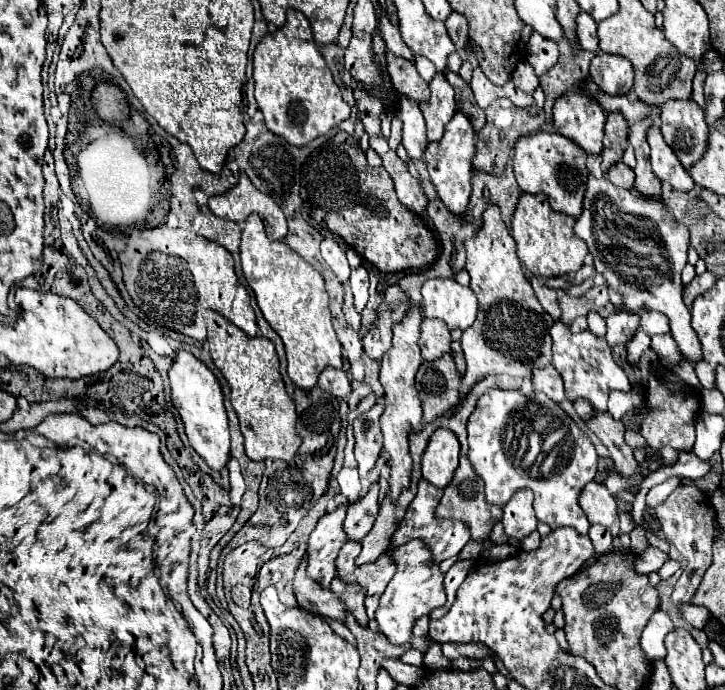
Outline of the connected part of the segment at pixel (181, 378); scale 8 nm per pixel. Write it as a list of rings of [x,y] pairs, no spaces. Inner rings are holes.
[[[178,350],[168,370],[168,380],[172,388],[172,404],[184,422],[190,446],[206,460],[212,470],[224,468],[230,458],[230,434],[224,410],[224,396],[216,376],[196,356],[186,350]]]

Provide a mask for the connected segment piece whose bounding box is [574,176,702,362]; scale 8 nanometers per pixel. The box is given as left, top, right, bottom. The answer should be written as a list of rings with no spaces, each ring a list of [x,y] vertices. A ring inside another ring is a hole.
[[[588,176],[584,210],[576,220],[574,232],[588,244],[596,272],[606,278],[610,288],[620,292],[622,306],[630,314],[648,310],[666,314],[682,356],[688,362],[702,360],[702,344],[690,324],[690,310],[682,300],[680,280],[680,272],[686,266],[690,234],[684,224],[672,218],[668,206],[660,200],[634,196],[628,190],[616,188],[606,178]]]

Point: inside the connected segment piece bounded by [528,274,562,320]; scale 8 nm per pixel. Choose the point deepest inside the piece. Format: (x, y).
(547, 296)

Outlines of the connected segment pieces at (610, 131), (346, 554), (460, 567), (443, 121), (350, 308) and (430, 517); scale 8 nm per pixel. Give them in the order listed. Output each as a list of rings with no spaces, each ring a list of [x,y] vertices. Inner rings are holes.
[[[610,114],[604,126],[604,150],[602,172],[606,174],[616,162],[622,160],[622,152],[628,146],[628,122],[620,114]]]
[[[348,540],[336,558],[336,570],[338,570],[338,578],[346,584],[358,584],[366,590],[368,596],[374,594],[382,594],[386,584],[390,582],[390,578],[394,576],[394,560],[390,558],[390,554],[380,556],[378,560],[374,560],[374,564],[362,564],[356,566],[356,556],[360,552],[362,544],[354,544],[354,540]]]
[[[458,560],[446,572],[444,578],[444,589],[447,595],[447,601],[442,608],[438,608],[438,610],[434,610],[434,612],[428,614],[430,620],[436,620],[436,618],[440,618],[440,616],[444,616],[444,614],[448,612],[455,600],[457,589],[460,587],[460,584],[462,584],[473,566],[474,561],[472,560]]]
[[[436,72],[436,76],[430,82],[430,92],[430,100],[426,104],[420,104],[420,110],[428,126],[428,140],[438,142],[442,138],[446,124],[452,120],[456,112],[454,88],[448,84],[442,72]]]
[[[346,288],[346,294],[344,294],[344,318],[346,318],[348,326],[352,326],[354,330],[360,330],[360,314],[354,310],[354,300],[352,300],[350,288]]]
[[[420,480],[418,482],[418,492],[416,492],[416,498],[410,502],[402,522],[398,524],[398,530],[394,532],[394,536],[390,538],[390,550],[392,548],[400,548],[402,544],[406,544],[408,540],[424,540],[426,548],[432,550],[432,556],[434,556],[434,562],[440,564],[442,560],[446,558],[452,558],[452,556],[458,556],[458,552],[462,550],[462,546],[470,540],[470,532],[466,528],[466,524],[460,524],[456,520],[438,520],[434,516],[434,506],[438,506],[442,498],[442,490],[432,486],[430,482],[426,480]]]

